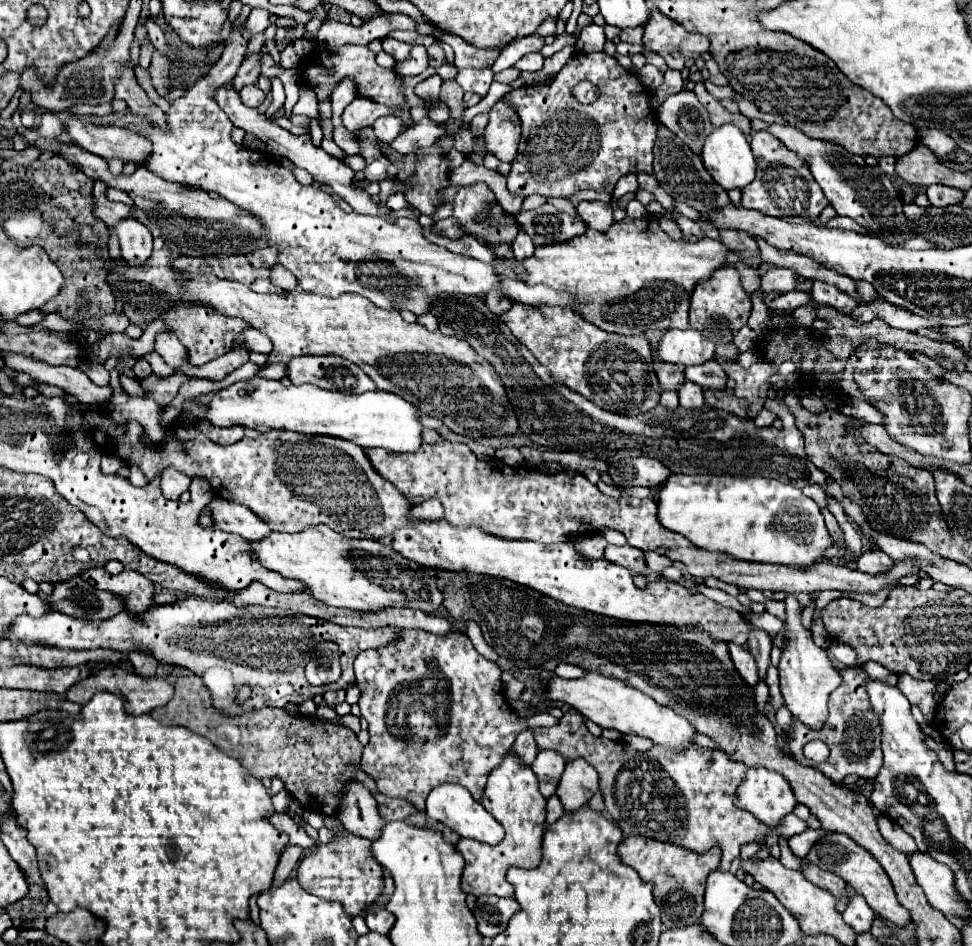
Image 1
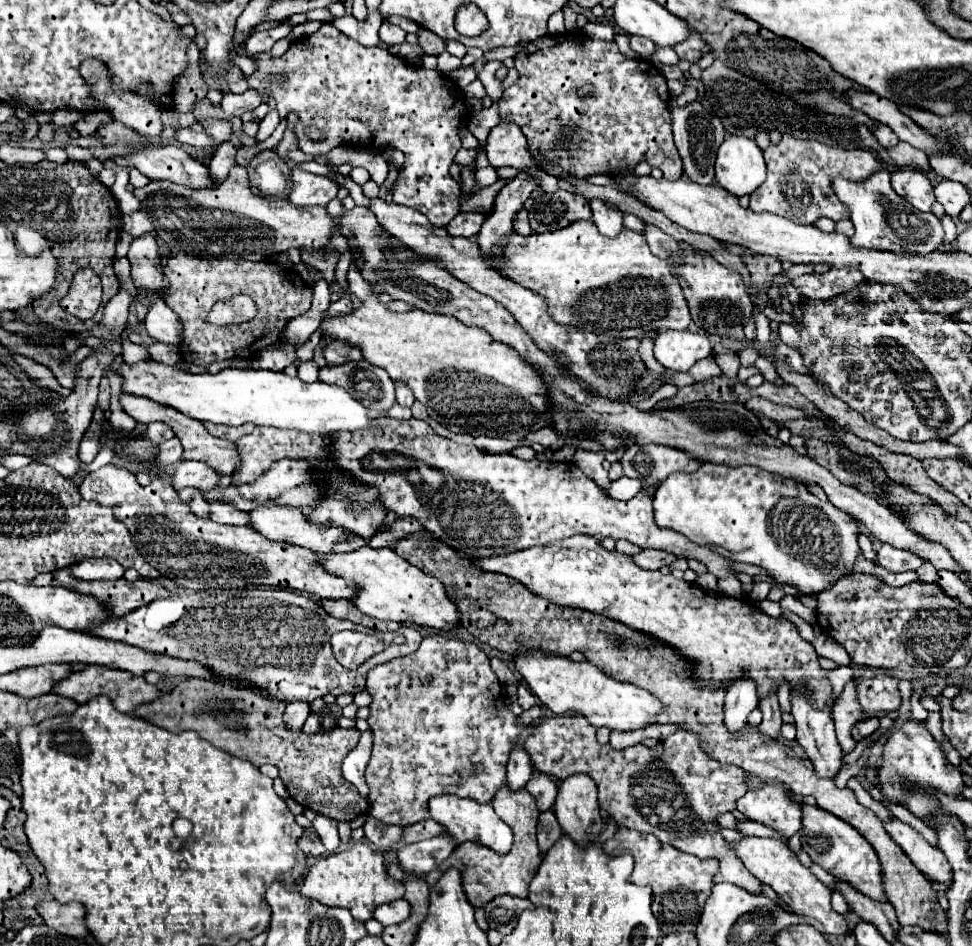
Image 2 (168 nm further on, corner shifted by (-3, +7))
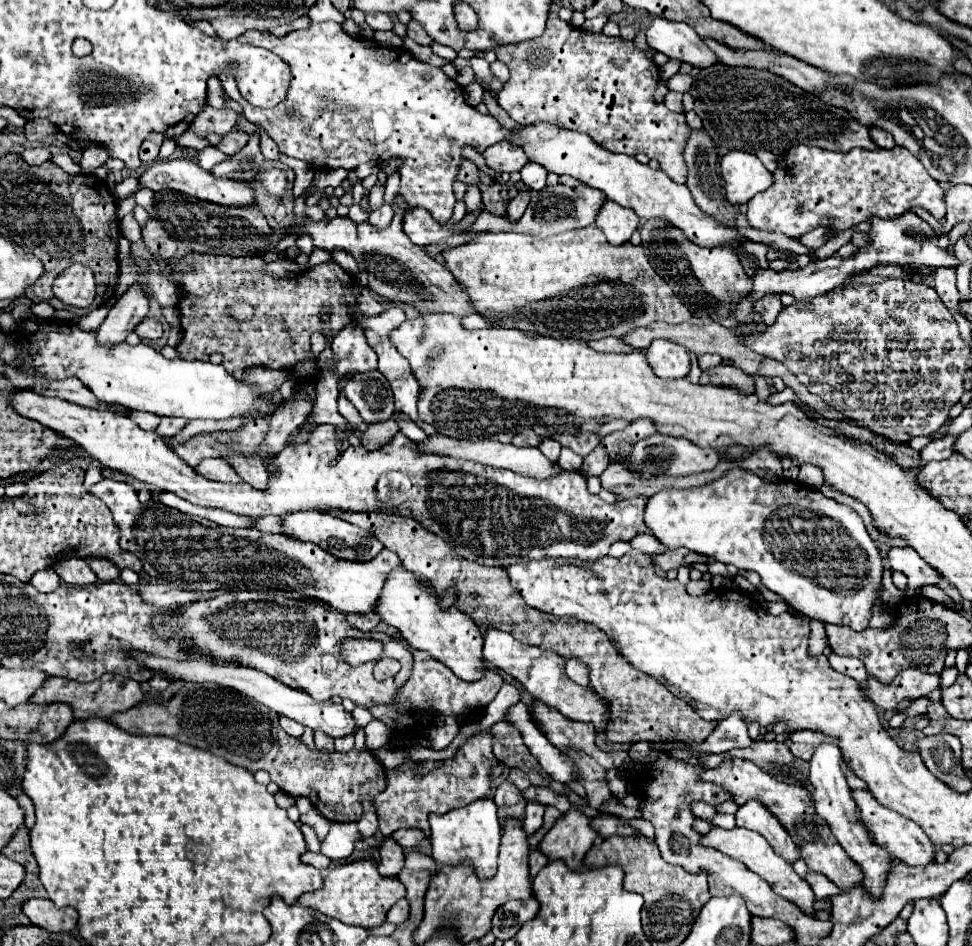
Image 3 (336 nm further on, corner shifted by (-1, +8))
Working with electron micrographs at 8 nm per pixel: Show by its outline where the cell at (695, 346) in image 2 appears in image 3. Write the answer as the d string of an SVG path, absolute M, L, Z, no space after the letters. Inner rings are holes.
M653 340L647 348L647 358L659 378L683 378L691 370L689 350L673 340Z

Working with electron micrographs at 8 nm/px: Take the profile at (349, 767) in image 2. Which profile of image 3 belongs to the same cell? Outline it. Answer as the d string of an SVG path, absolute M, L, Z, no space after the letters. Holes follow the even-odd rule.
M365 800L363 808L365 808L363 816L355 822L357 824L357 830L363 836L373 836L377 832L377 814L375 814L375 808L373 808L373 804L369 800Z

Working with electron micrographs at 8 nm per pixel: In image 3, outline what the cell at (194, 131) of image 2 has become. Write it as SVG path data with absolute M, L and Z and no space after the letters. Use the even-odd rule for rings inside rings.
M231 130L231 132L221 136L221 142L215 148L219 148L225 154L235 154L235 152L239 152L247 144L247 140L249 140L249 136L245 132Z

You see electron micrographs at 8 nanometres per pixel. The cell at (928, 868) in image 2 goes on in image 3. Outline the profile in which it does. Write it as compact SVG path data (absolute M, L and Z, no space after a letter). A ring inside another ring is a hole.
M853 790L853 798L857 800L857 808L861 812L863 822L869 826L875 842L879 846L883 846L895 860L909 864L909 866L927 866L931 862L935 862L935 848L933 844L927 840L925 832L909 818L903 818L901 814L881 806L871 792L863 792L863 790Z

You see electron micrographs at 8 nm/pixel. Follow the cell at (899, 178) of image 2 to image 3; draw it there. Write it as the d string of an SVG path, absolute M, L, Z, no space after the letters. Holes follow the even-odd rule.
M801 144L797 146L797 154L785 154L777 162L777 168L773 172L773 184L765 192L749 200L747 220L749 226L757 230L775 230L791 238L799 238L817 226L829 230L849 230L865 222L871 214L893 218L915 206L925 208L935 220L941 220L945 216L943 192L945 190L939 186L939 182L933 180L927 174L925 166L903 146L895 146L893 150L877 150L877 152L865 152L861 148L853 148L849 152L833 152L833 150Z

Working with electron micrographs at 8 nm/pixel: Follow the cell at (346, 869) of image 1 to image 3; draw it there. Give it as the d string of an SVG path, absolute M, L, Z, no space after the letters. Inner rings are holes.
M365 858L365 860L353 860L353 862L333 866L325 876L323 886L315 892L307 892L299 896L297 902L301 906L333 916L345 924L373 928L385 922L387 910L401 898L405 898L405 886L401 884L401 880L391 876L381 876L377 864Z

